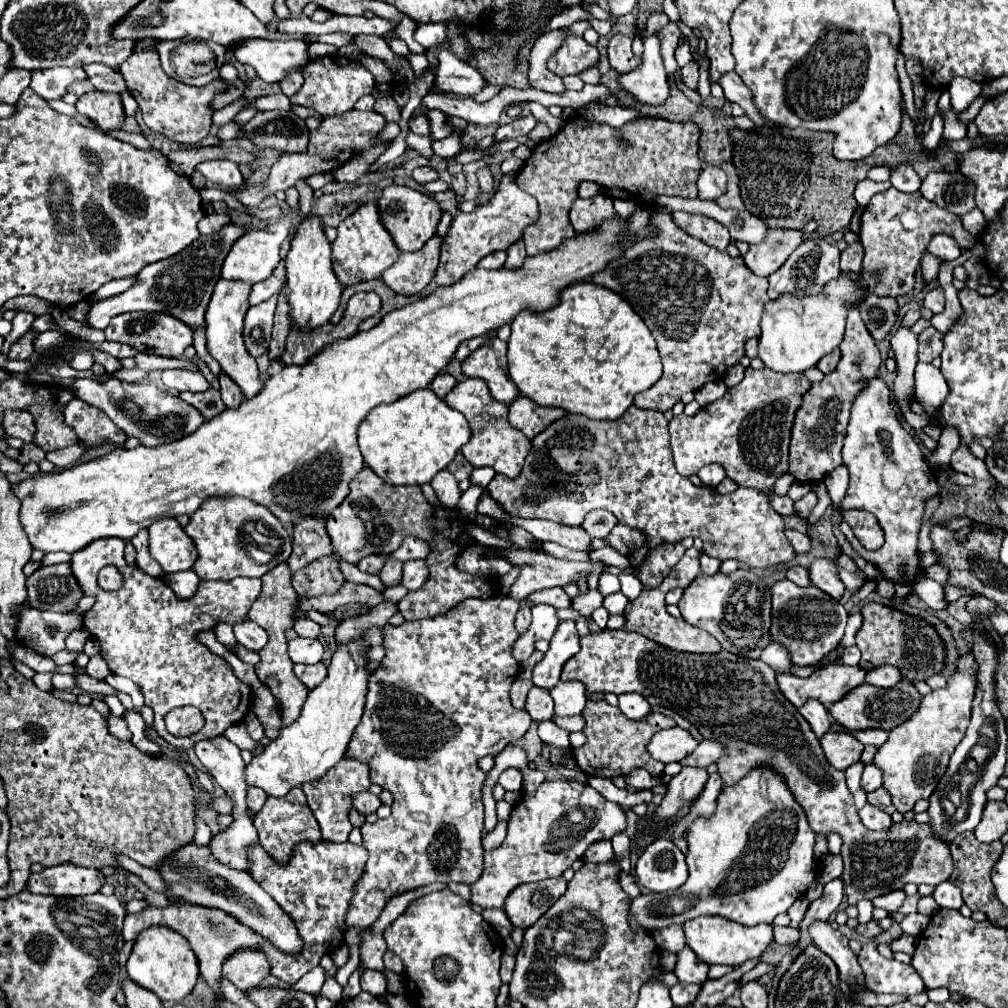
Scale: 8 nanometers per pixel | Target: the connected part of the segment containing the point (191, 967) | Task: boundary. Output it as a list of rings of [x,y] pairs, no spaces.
[[[152,926],[146,928],[132,948],[132,954],[126,964],[128,976],[140,984],[142,988],[154,992],[162,1002],[180,1002],[184,1000],[198,980],[198,962],[188,946],[186,938],[182,938],[178,932],[164,928],[164,926]]]

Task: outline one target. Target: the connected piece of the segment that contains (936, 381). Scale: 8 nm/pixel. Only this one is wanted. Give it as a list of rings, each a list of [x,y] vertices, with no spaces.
[[[918,362],[914,378],[916,378],[914,398],[920,402],[924,412],[928,416],[932,416],[934,410],[938,410],[942,406],[944,398],[948,396],[948,384],[946,384],[942,372],[926,362]]]

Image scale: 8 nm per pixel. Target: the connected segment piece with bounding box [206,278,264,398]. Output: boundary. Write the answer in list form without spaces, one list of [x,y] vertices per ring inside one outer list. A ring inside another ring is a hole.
[[[220,278],[218,284],[214,286],[214,294],[210,298],[208,310],[206,310],[206,338],[208,338],[208,352],[210,356],[222,366],[224,374],[230,376],[242,390],[244,398],[256,396],[262,392],[262,380],[258,372],[256,360],[246,352],[244,338],[242,338],[242,326],[244,326],[244,314],[248,310],[248,294],[250,294],[250,284],[240,282],[240,280],[224,280]]]

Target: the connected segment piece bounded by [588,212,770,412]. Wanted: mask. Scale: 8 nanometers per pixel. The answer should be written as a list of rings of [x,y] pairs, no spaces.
[[[658,212],[658,216],[654,214],[650,226],[656,230],[654,236],[634,236],[632,240],[628,240],[622,246],[622,256],[610,260],[602,272],[592,274],[588,280],[620,294],[640,314],[640,318],[646,322],[652,336],[656,338],[664,374],[654,386],[636,396],[634,406],[666,412],[676,402],[680,402],[682,394],[696,392],[708,382],[722,380],[726,370],[738,364],[742,356],[746,356],[744,344],[748,338],[762,334],[760,320],[764,304],[770,298],[768,278],[760,278],[752,270],[748,270],[742,256],[730,258],[726,252],[708,248],[698,238],[682,232],[666,212]]]

